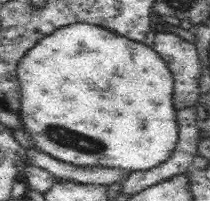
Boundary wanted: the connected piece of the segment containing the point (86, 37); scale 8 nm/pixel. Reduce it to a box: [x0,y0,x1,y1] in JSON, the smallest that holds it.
[16,22,178,172]

